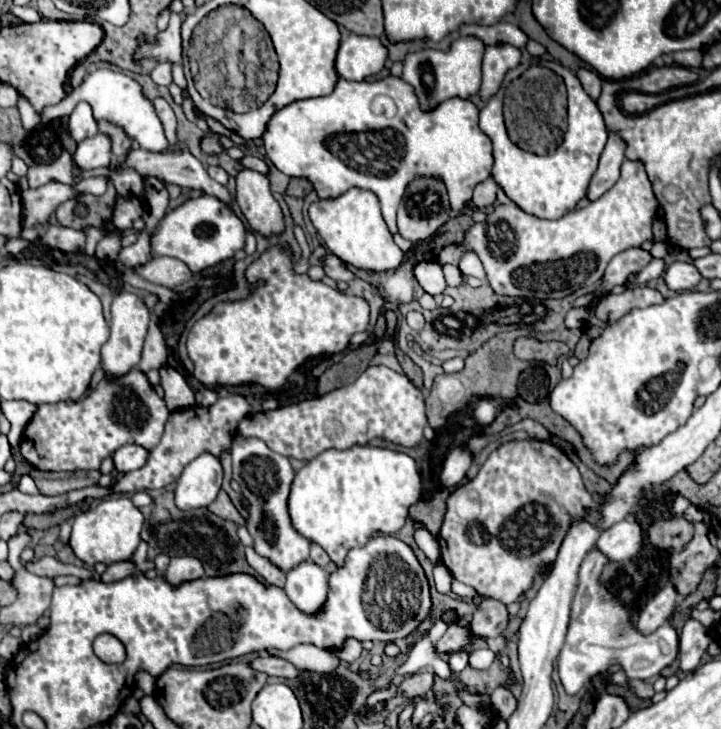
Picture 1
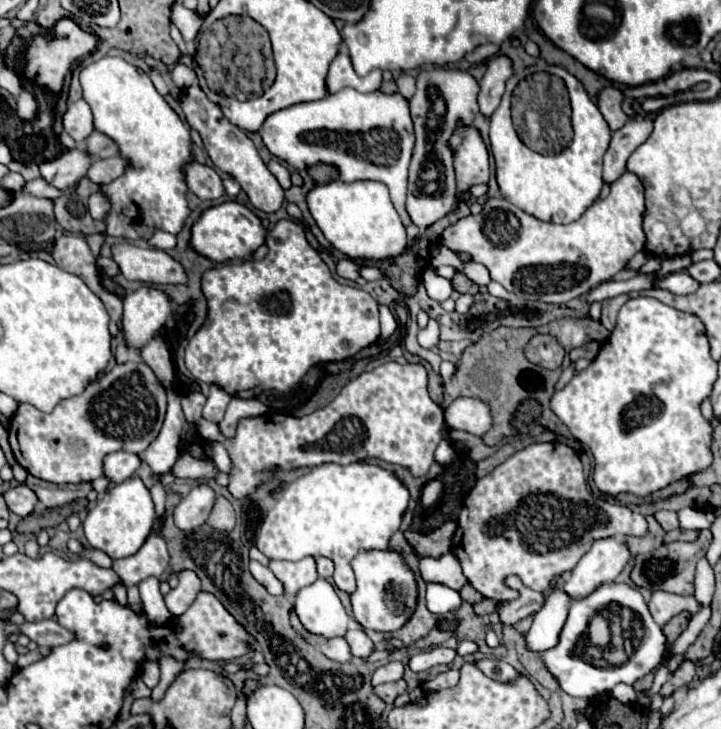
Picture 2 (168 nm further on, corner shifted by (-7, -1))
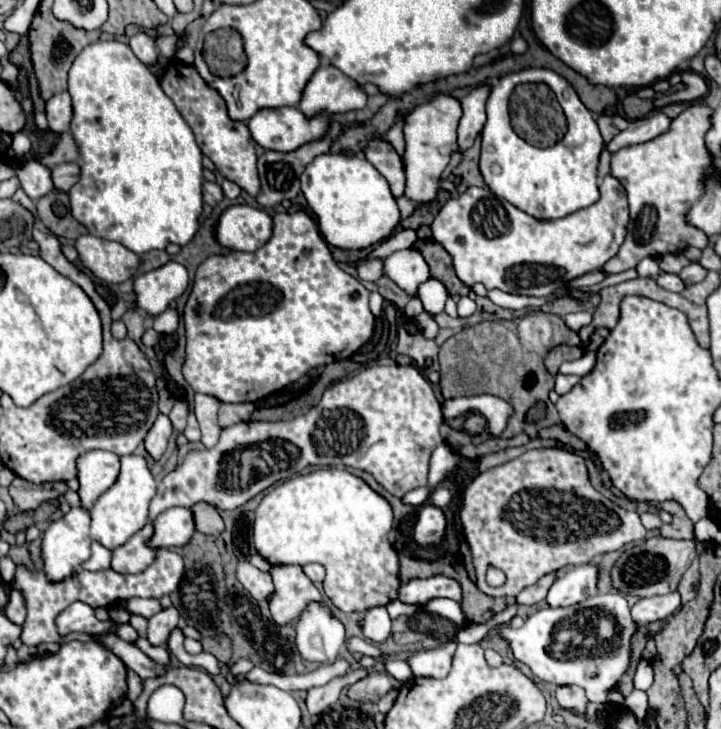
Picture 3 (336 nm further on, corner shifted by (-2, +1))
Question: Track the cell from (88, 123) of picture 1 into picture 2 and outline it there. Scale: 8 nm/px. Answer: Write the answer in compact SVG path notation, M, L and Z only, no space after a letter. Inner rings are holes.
M83 99L77 103L71 103L67 107L67 113L63 115L63 127L65 127L65 133L69 133L77 143L83 143L95 131L91 107Z

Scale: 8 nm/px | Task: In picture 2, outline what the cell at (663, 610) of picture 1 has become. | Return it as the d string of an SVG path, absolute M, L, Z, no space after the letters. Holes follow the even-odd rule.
M655 590L651 595L651 601L649 601L649 611L653 615L653 619L659 623L659 625L665 625L673 615L681 613L681 611L689 611L689 613L699 613L701 611L701 605L695 601L695 597L681 597L681 595L667 593L661 590ZM659 599L663 599L663 609L665 607L671 607L671 611L663 611L663 617L659 615Z

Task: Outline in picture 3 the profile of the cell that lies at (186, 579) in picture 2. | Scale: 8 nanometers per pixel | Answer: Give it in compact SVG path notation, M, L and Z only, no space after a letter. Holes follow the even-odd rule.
M168 607L148 619L148 641L150 645L166 645L170 631L178 625L178 611Z

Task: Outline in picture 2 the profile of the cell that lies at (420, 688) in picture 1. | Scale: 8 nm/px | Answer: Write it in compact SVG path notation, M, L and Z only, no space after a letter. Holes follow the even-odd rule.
M399 679L399 681L395 681L395 683L377 685L377 687L375 687L375 693L377 693L385 703L393 705L395 697L399 697L399 695L407 693L407 681L405 681L405 679Z

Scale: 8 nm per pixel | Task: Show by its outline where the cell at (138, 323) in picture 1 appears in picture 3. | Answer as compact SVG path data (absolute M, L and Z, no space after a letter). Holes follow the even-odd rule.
M168 261L158 269L142 273L134 281L138 309L160 315L188 287L188 269L176 261Z

